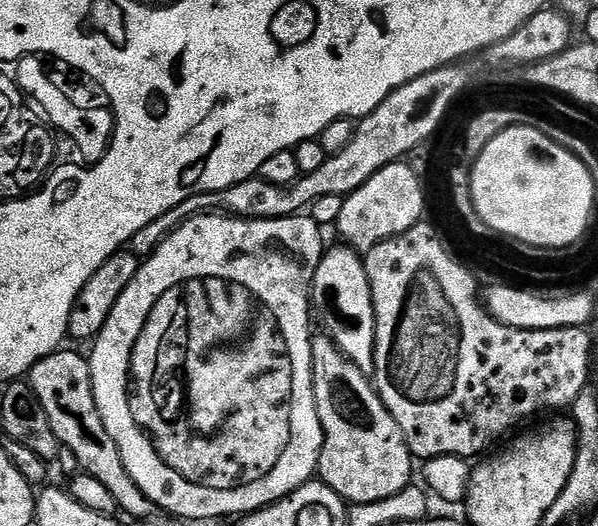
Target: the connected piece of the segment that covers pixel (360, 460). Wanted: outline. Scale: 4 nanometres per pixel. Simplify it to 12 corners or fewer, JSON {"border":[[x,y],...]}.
{"border":[[312,341],[317,471],[351,505],[411,487],[371,377]]}

